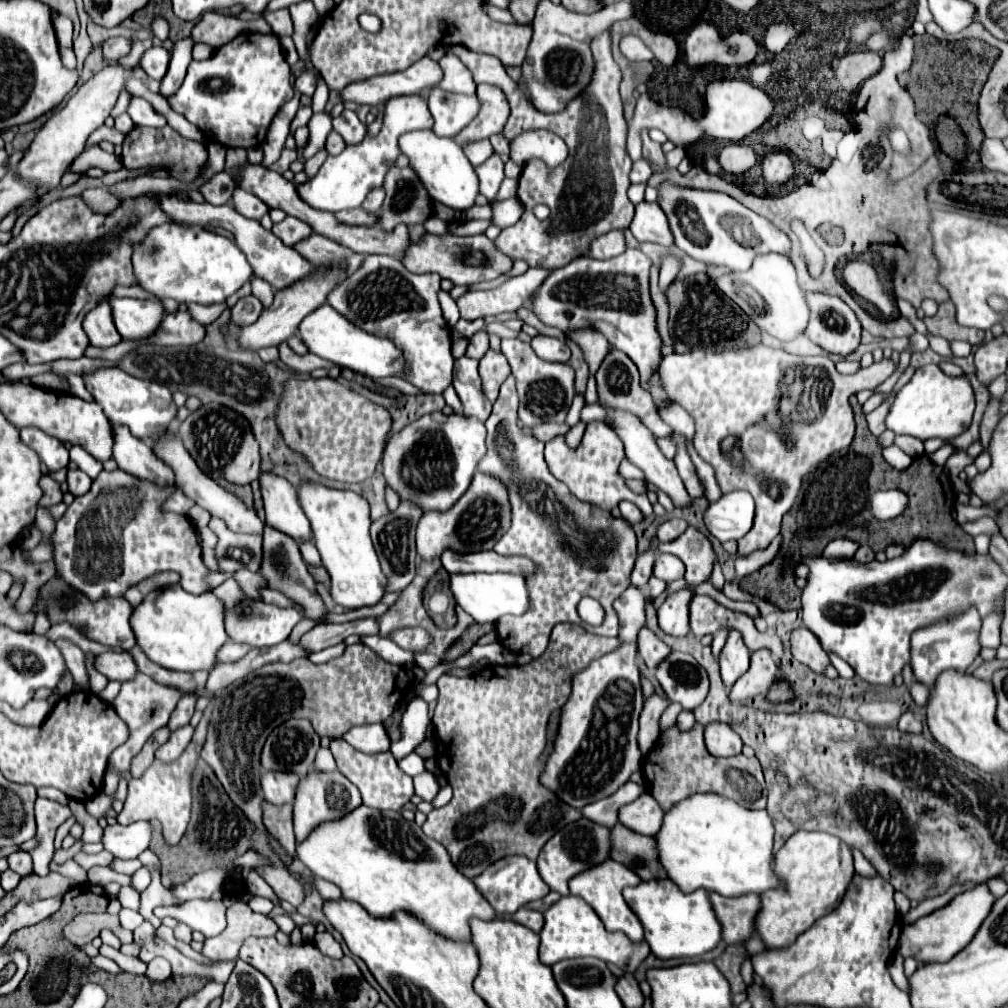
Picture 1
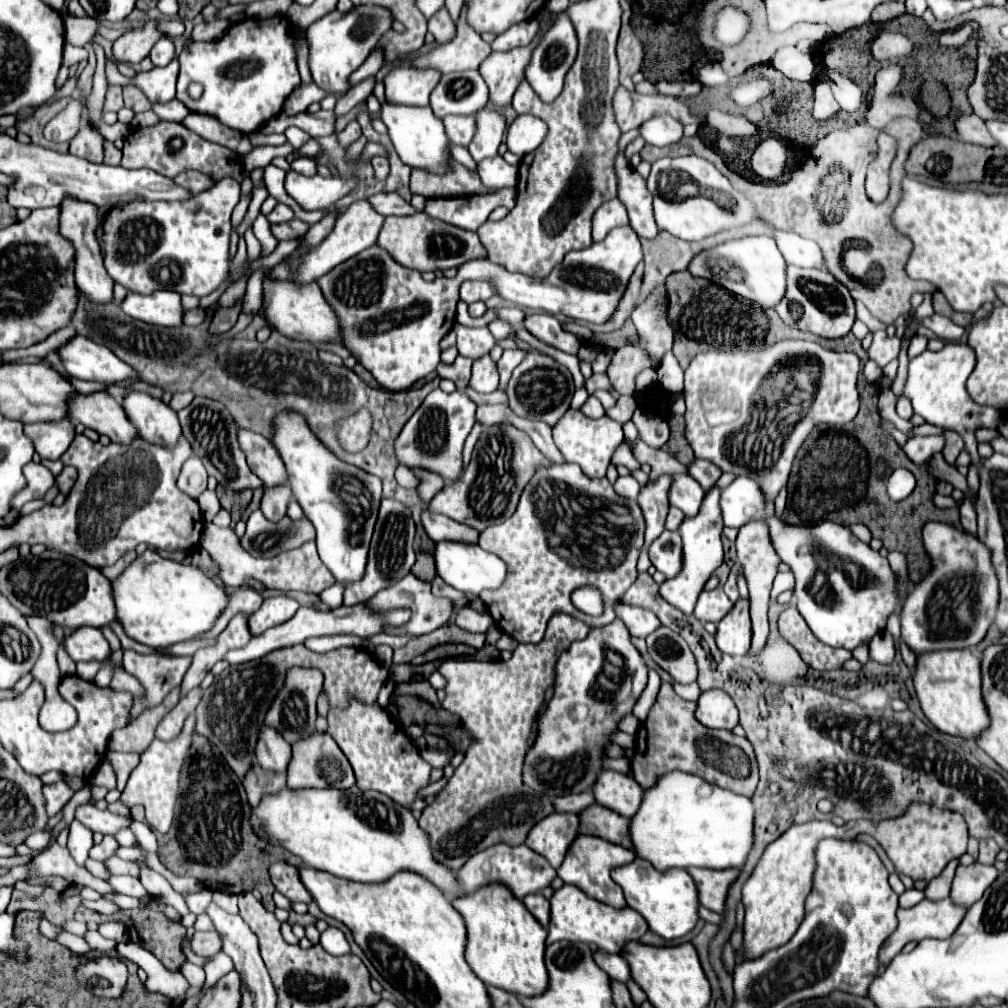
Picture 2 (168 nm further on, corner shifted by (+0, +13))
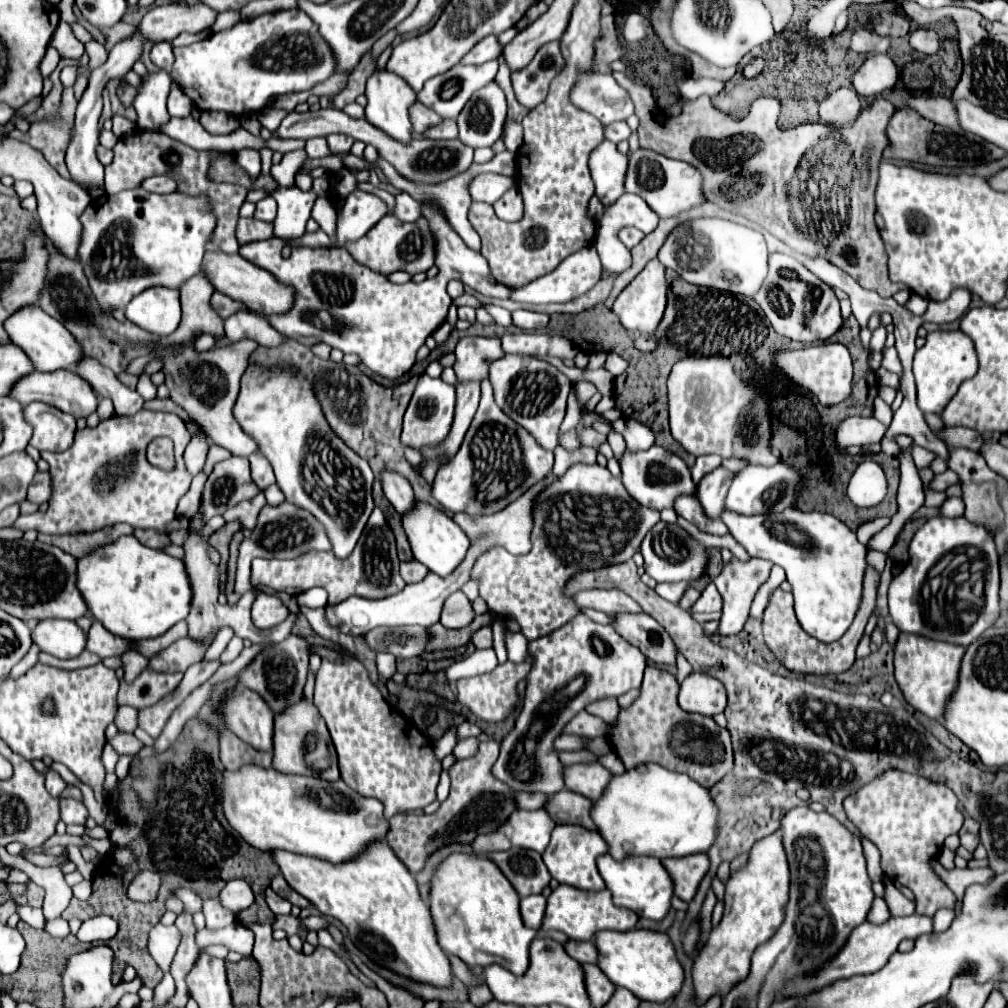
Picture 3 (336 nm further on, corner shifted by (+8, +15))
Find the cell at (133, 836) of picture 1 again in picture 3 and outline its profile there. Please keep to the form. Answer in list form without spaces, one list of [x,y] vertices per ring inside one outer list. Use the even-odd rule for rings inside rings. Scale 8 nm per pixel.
[[[59,798],[59,810],[61,810],[61,820],[65,824],[85,824],[89,816],[83,802],[73,798]]]

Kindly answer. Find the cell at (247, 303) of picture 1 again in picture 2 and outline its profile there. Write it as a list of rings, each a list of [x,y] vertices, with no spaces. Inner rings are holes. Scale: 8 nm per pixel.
[[[239,298],[233,306],[229,308],[219,308],[211,320],[211,332],[213,334],[225,334],[227,330],[231,330],[237,322],[237,316],[241,314],[241,306],[243,306],[243,298]]]

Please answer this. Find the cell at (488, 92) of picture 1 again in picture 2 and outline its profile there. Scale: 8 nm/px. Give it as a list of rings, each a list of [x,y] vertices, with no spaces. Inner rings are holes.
[[[535,42],[525,48],[513,48],[509,52],[491,52],[479,66],[483,80],[489,86],[489,104],[507,106],[523,78],[523,70],[529,64]]]

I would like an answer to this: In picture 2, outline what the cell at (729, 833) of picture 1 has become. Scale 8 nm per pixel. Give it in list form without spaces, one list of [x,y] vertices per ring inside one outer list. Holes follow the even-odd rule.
[[[669,772],[659,778],[657,786],[645,790],[643,804],[639,812],[631,818],[631,840],[639,858],[649,860],[657,870],[671,868],[711,868],[711,870],[727,870],[727,868],[743,868],[747,856],[753,846],[755,832],[755,806],[747,796],[739,796],[731,790],[713,786],[703,782],[699,776],[685,772]]]

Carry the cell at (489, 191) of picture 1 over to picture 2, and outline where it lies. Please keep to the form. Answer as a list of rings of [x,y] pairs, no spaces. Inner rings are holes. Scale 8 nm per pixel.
[[[487,106],[477,114],[477,134],[469,144],[469,154],[475,162],[481,162],[497,154],[505,128],[505,118],[495,108]]]

